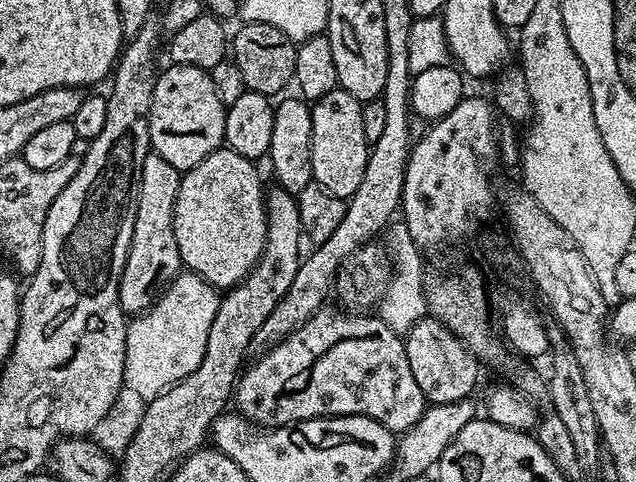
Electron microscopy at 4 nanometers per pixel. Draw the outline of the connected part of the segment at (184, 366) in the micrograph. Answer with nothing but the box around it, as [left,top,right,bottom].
[125,269,220,401]

